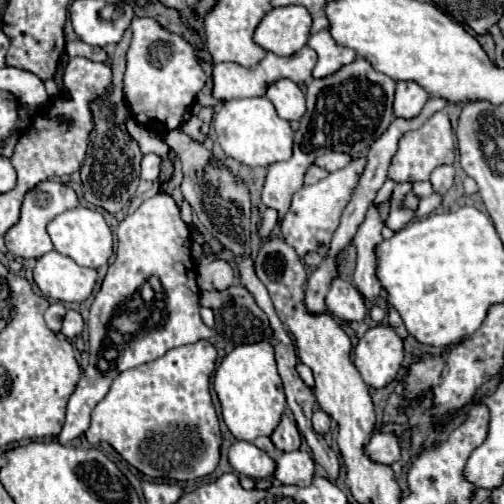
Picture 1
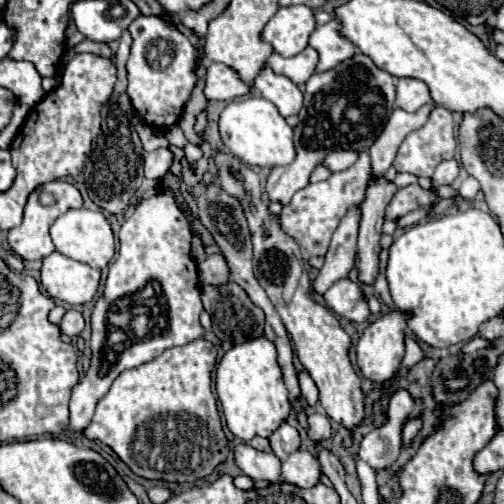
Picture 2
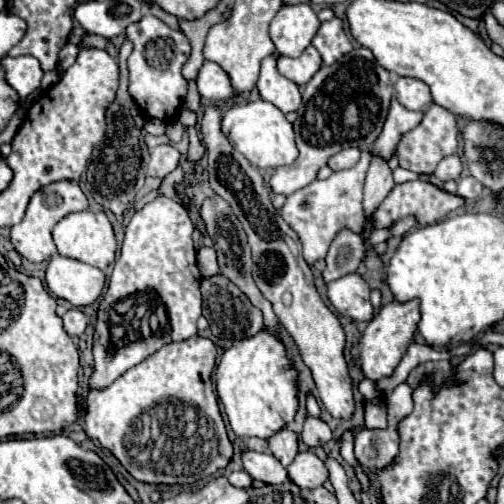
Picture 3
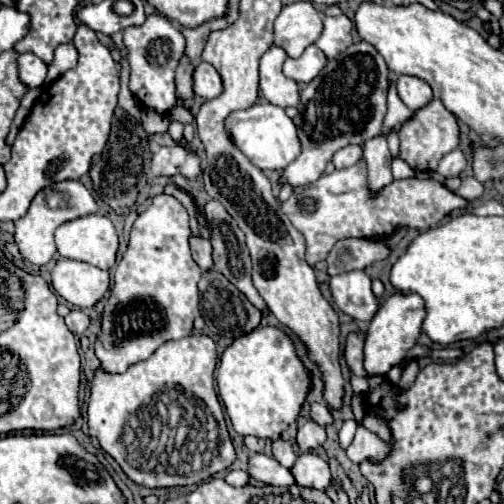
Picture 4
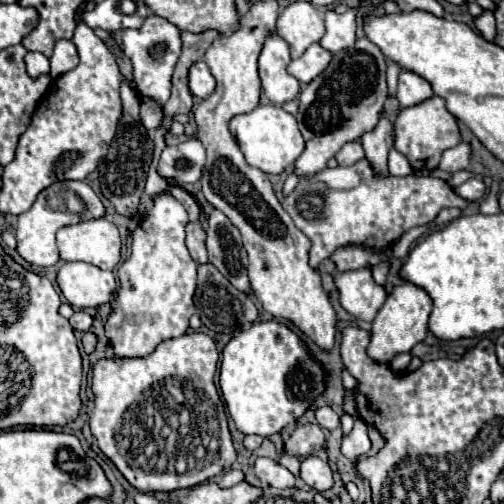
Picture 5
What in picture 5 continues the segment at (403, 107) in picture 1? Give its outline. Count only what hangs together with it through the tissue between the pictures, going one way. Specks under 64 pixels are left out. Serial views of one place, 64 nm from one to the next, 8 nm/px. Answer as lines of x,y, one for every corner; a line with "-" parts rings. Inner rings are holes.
404,70
400,72
396,98
402,108
420,104
420,102
428,100
432,94
434,92
432,92
432,86
428,84
428,80
424,80
422,76
416,76
414,72
404,72

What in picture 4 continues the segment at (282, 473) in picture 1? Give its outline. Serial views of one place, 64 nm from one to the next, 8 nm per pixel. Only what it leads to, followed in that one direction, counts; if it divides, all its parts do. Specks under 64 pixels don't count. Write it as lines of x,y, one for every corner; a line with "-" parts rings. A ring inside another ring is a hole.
314,452
300,454
294,468
292,468
292,474
296,478
296,484
306,486
306,488
326,490
332,484
332,474
330,474
328,462
322,460

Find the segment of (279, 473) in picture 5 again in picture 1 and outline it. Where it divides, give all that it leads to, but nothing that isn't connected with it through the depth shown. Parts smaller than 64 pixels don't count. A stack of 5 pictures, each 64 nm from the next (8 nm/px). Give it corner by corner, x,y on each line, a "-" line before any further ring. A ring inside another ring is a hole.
234,442
228,452
228,460
236,472
254,480
268,478
272,472
276,472
276,460
264,450
256,448
252,442

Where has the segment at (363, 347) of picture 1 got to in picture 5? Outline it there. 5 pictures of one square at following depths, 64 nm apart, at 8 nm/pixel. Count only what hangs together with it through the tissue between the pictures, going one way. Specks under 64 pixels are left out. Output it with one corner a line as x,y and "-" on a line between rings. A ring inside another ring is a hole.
398,284
384,306
378,310
378,316
372,322
372,340
368,346
368,354
374,360
390,362
396,354
408,352
414,344
422,342
428,334
428,316
432,312
432,300
428,300
428,292
420,292
416,284

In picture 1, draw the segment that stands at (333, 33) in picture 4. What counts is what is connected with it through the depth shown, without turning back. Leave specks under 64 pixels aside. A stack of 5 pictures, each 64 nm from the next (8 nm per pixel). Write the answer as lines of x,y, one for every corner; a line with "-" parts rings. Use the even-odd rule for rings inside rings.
328,26
320,32
312,34
308,40
308,46
316,50
318,62
314,66
314,78
324,78
328,74
334,74
340,66
350,64
356,58
356,52
352,48
344,48
332,40
332,34
328,32

